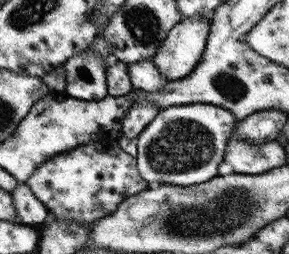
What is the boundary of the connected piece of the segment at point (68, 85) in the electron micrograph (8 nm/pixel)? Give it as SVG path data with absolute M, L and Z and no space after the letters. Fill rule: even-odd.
M86 49L67 58L63 64L65 90L63 94L80 100L98 100L106 94L107 62Z

